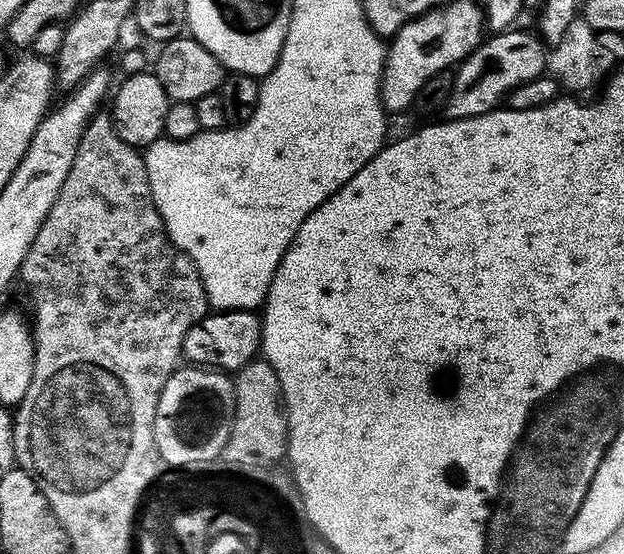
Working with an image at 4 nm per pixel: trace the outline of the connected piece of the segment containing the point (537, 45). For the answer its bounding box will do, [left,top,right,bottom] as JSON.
[443,27,546,121]

